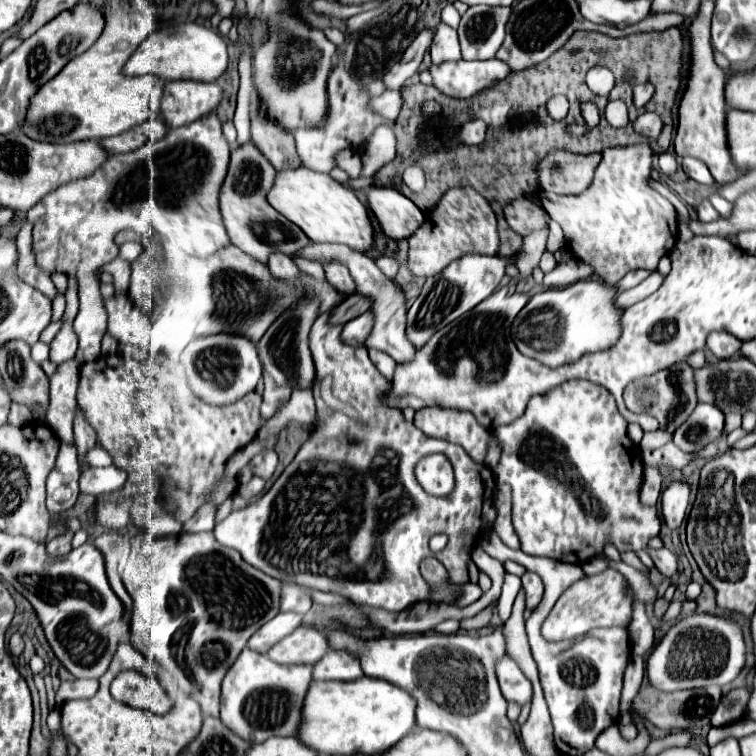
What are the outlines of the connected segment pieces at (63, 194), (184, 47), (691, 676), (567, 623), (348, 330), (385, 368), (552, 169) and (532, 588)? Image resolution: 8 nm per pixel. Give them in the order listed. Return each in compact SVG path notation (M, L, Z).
M218 114L204 116L196 124L184 128L168 130L162 140L148 142L136 152L112 154L100 172L88 176L88 180L76 180L76 184L62 184L56 192L48 192L42 200L28 210L28 216L34 216L34 254L36 262L48 274L62 272L76 276L80 282L80 312L74 322L78 334L78 352L76 360L80 364L96 360L100 356L100 342L106 334L106 312L100 296L100 278L96 270L118 256L118 246L114 236L120 230L120 242L138 240L144 244L144 252L138 260L130 264L130 298L136 306L150 316L150 308L162 312L162 318L152 322L160 336L170 326L168 334L174 340L172 346L178 348L178 328L180 328L180 350L192 340L198 338L198 308L166 308L168 300L178 292L178 286L188 286L194 280L194 266L188 270L188 260L176 262L170 268L170 282L176 286L164 286L162 272L166 260L158 252L148 250L148 240L134 232L156 232L166 244L172 242L192 256L206 258L218 248L230 244L230 238L222 226L222 216L218 208L220 186L224 182L230 160L230 146L224 140L222 124Z
M184 22L174 28L166 30L154 30L134 52L134 56L128 58L128 62L122 68L122 74L128 76L144 76L152 74L162 80L208 80L214 82L222 72L226 70L228 54L226 54L226 42L224 38L214 32L212 28L206 28L202 24Z
M714 614L680 616L648 658L648 682L664 692L702 688L710 684L724 686L744 668L744 652L744 638L738 622Z
M614 568L602 574L586 576L574 582L554 604L548 618L542 624L542 636L548 642L574 640L598 626L628 626L632 620L632 596L628 592L628 580Z
M364 312L358 318L354 318L354 320L350 320L348 324L342 326L340 340L344 340L344 344L350 344L350 346L356 348L366 340L370 330L372 330L372 314Z
M368 350L368 354L370 354L372 364L380 370L380 374L382 374L384 378L392 380L392 376L394 376L394 368L396 368L396 362L394 362L388 354L384 354L384 352L380 352L380 350Z
M568 150L548 152L536 166L540 188L556 194L580 194L592 184L600 154L572 154Z
M526 572L526 574L522 576L522 588L524 588L524 592L526 592L528 610L534 612L534 610L538 608L540 600L542 600L542 596L544 596L544 584L542 584L540 576L534 574L534 572Z

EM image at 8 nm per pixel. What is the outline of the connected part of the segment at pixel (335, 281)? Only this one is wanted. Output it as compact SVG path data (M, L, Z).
M330 260L328 264L322 264L324 272L326 272L326 280L340 292L348 292L354 294L356 286L352 282L352 276L348 272L348 268L344 268L344 264L336 264L336 260Z

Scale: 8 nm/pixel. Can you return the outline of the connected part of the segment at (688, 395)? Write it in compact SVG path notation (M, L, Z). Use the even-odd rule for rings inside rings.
M678 362L678 364L674 364L666 370L660 370L648 378L638 378L626 386L624 400L632 412L646 412L660 422L662 430L674 432L692 414L692 410L698 404L694 368L688 362Z

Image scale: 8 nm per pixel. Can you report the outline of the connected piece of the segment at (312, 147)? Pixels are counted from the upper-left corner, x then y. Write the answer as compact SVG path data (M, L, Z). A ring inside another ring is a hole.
M340 56L338 68L328 78L328 122L320 128L296 128L294 140L296 140L296 152L300 156L300 162L316 172L330 172L336 162L334 154L338 150L358 150L372 134L372 130L380 124L386 124L388 128L394 128L394 122L388 122L376 114L372 114L366 108L368 96L362 92L362 86L356 84L350 76L350 72L344 68L344 56Z

